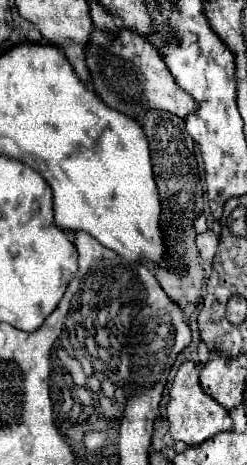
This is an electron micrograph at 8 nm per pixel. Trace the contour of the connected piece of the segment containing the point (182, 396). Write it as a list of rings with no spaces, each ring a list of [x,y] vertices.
[[[183,362],[179,366],[177,374],[175,374],[173,384],[171,384],[169,404],[167,404],[169,434],[171,434],[173,440],[175,440],[175,434],[177,434],[177,442],[185,442],[187,446],[195,446],[195,444],[201,444],[201,442],[209,440],[211,436],[215,436],[219,432],[227,431],[223,428],[223,422],[231,422],[229,412],[223,406],[215,404],[215,400],[205,400],[205,398],[209,398],[209,396],[199,388],[197,366],[193,362]]]

